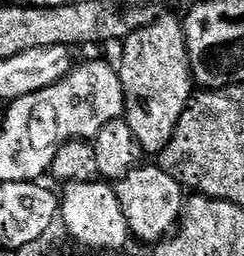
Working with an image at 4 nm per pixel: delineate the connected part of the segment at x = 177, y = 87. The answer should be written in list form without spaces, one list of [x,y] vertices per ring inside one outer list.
[[[158,17],[152,20],[150,25],[145,25],[141,29],[136,29],[133,33],[128,33],[123,45],[123,62],[118,62],[117,76],[119,84],[125,90],[126,96],[139,101],[139,105],[130,106],[126,114],[126,121],[131,126],[132,134],[140,150],[144,154],[152,153],[158,155],[173,139],[173,131],[181,119],[181,115],[187,106],[190,105],[193,96],[193,58],[185,54],[183,50],[184,34],[179,28],[183,26],[182,20],[175,17]]]

